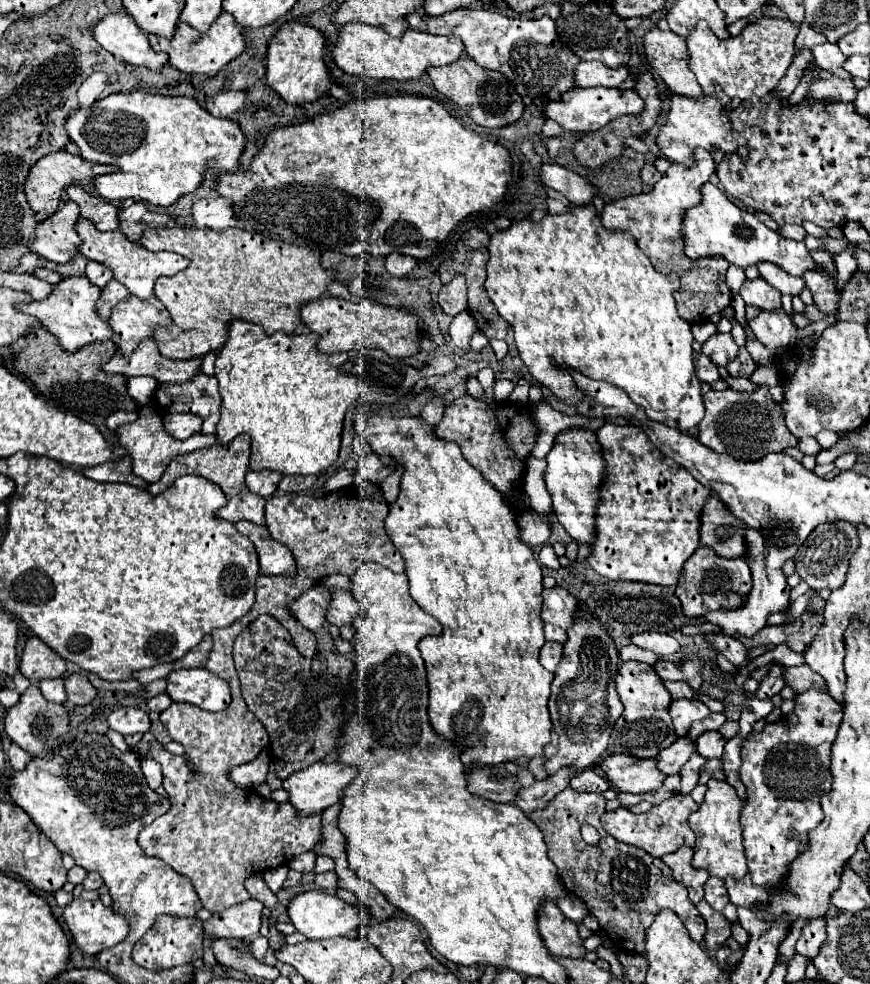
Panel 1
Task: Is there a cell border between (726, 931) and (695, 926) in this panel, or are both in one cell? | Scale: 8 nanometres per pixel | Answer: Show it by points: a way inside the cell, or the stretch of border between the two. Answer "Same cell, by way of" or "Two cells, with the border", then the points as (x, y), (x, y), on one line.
Two cells, with the border (696, 914), (702, 915), (705, 920), (706, 931), (704, 941), (702, 944)

